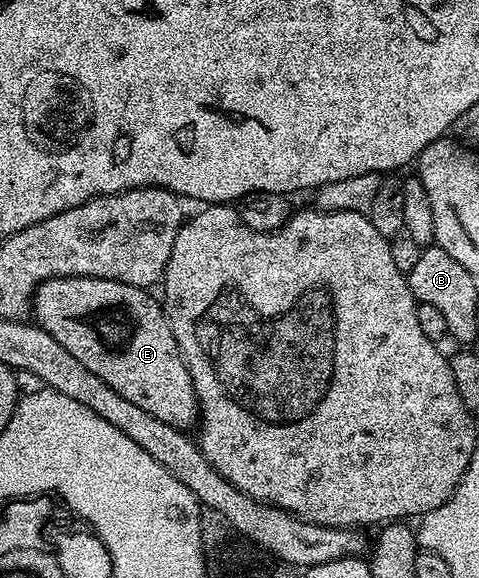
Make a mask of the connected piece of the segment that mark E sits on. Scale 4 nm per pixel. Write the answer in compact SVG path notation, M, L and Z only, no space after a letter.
M58 276L40 284L35 291L33 320L53 334L53 338L57 338L57 342L61 342L61 346L65 346L65 350L77 358L77 362L85 365L92 374L97 374L105 386L113 386L121 398L133 402L133 406L141 406L141 410L153 414L153 418L169 422L169 426L191 430L199 419L199 399L162 303L156 297L154 300L151 294L148 289L129 286L120 280L96 276Z

